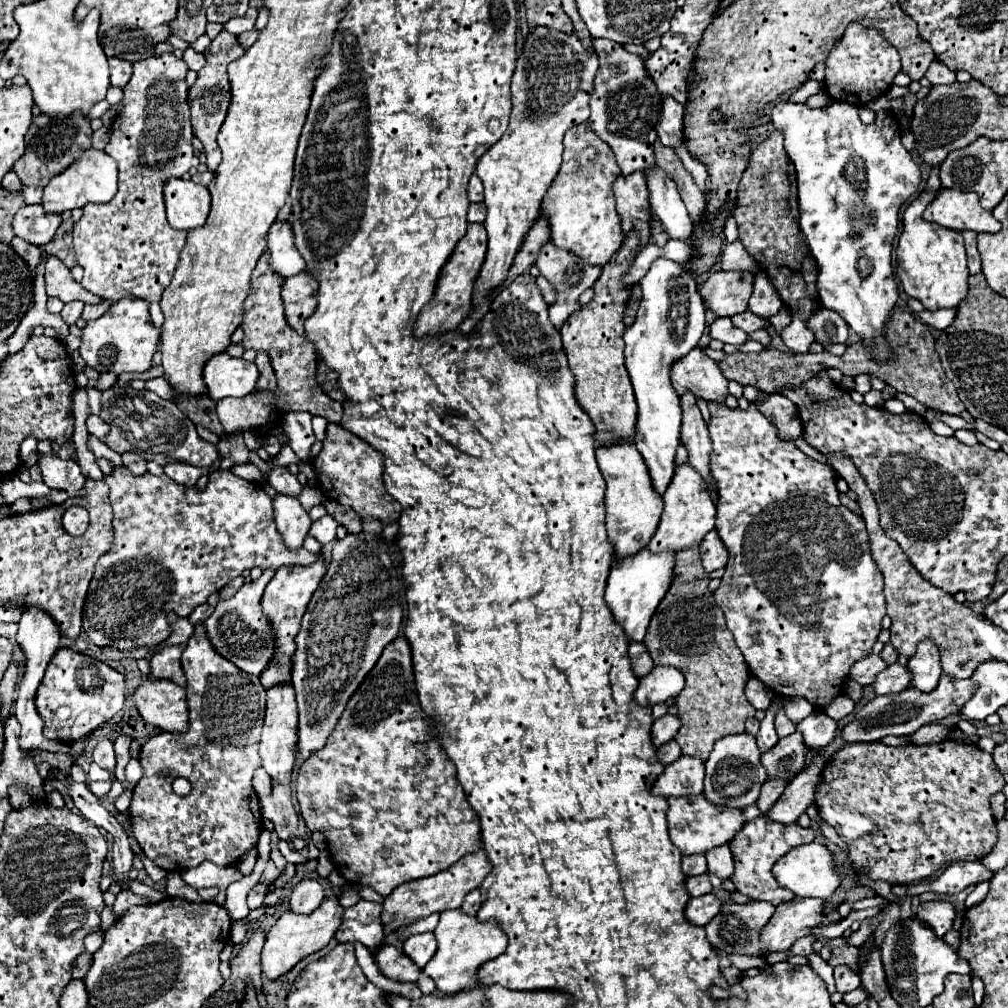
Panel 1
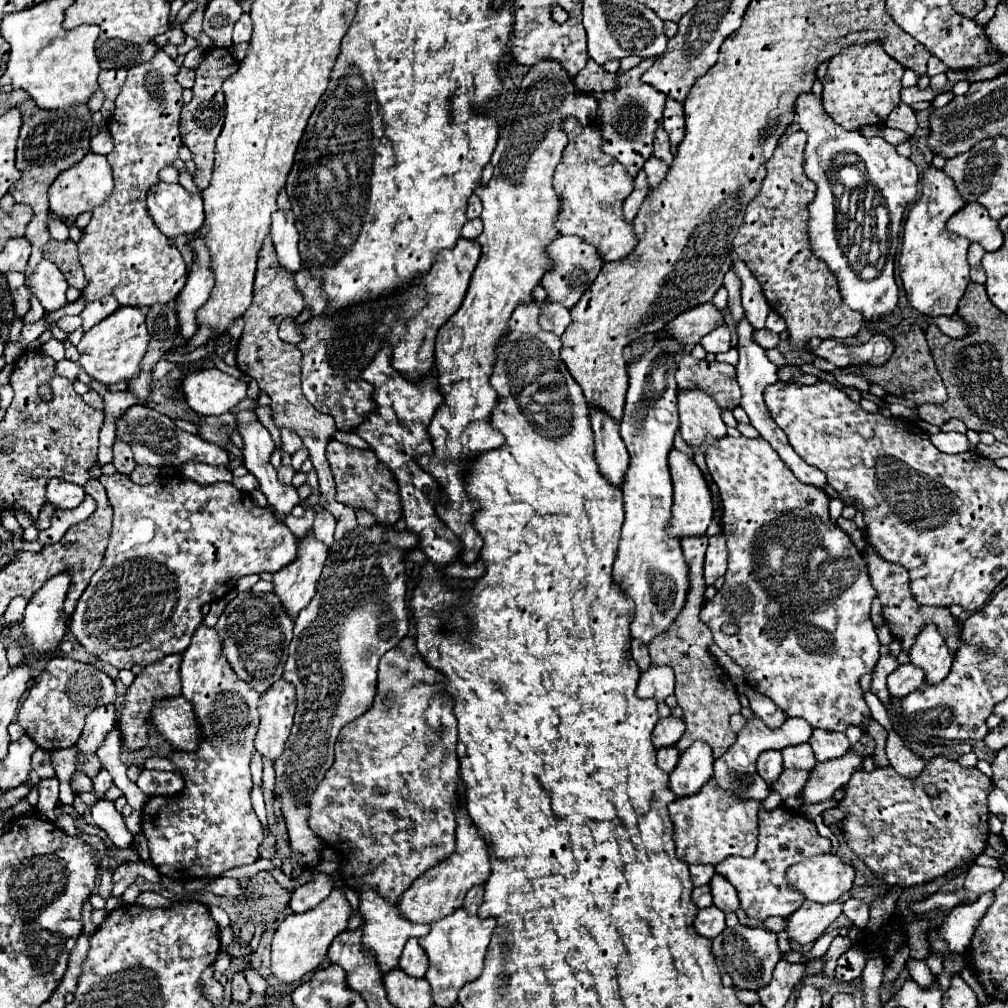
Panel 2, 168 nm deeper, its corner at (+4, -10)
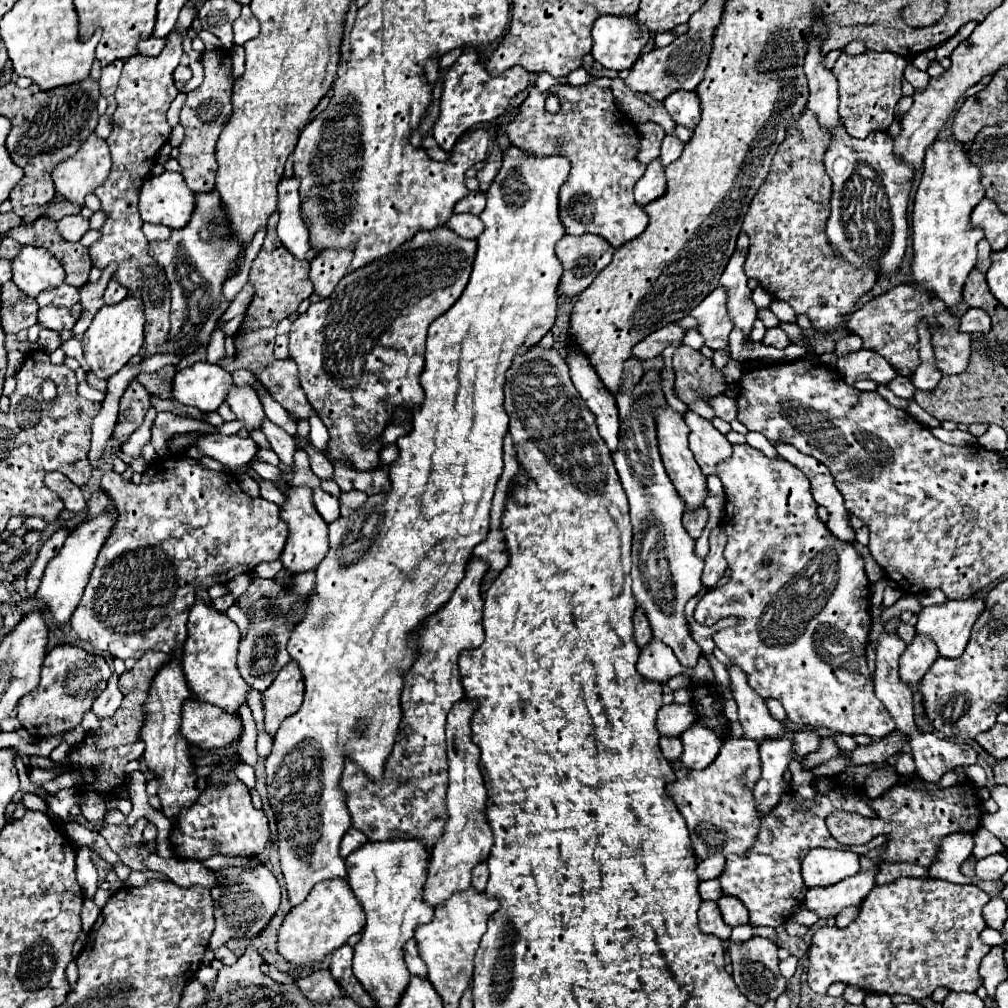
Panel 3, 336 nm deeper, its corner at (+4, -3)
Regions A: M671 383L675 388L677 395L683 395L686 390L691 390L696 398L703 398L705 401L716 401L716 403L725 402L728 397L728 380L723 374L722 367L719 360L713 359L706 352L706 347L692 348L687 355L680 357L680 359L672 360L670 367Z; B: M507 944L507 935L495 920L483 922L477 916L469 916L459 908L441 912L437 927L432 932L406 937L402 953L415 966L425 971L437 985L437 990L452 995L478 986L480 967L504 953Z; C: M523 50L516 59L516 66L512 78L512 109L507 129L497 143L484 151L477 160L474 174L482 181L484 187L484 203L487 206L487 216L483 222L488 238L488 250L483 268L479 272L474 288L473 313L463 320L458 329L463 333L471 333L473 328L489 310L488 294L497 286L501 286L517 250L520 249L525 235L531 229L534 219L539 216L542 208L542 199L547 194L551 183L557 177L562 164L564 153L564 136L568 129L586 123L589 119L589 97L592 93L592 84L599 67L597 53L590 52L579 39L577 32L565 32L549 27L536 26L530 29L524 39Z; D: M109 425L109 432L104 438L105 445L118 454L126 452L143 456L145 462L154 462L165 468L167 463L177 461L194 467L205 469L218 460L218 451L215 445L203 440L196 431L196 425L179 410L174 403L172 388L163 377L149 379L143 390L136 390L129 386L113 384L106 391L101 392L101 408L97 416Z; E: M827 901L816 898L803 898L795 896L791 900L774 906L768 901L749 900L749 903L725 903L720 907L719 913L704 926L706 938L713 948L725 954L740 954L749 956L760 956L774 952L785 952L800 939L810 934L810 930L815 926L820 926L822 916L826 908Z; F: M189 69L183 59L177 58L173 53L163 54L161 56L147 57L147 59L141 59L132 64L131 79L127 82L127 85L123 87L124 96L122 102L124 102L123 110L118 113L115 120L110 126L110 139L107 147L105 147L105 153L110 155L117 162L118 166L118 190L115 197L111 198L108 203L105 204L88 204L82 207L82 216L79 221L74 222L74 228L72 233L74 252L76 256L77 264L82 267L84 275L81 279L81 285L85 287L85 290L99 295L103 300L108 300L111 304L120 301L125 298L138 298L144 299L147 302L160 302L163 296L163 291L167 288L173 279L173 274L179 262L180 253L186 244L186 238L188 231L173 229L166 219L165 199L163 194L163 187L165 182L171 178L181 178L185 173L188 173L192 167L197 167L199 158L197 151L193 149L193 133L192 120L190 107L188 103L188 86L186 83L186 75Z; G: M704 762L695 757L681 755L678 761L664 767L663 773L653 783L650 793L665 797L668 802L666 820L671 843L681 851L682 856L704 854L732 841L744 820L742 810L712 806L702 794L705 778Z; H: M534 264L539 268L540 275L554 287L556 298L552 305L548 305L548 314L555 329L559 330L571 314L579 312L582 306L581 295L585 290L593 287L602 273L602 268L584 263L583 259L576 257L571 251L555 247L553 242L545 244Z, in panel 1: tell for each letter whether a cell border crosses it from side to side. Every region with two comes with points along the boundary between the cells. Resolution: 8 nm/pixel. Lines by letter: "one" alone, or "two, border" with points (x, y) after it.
A: one
B: two, border (432, 931), (437, 944), (436, 950), (422, 968)
C: one
D: two, border (144, 388), (159, 395), (173, 402)
E: two, border (776, 906), (774, 913), (758, 932), (759, 951), (761, 954)
F: one
G: two, border (701, 794), (689, 797), (669, 796), (667, 798)
H: one

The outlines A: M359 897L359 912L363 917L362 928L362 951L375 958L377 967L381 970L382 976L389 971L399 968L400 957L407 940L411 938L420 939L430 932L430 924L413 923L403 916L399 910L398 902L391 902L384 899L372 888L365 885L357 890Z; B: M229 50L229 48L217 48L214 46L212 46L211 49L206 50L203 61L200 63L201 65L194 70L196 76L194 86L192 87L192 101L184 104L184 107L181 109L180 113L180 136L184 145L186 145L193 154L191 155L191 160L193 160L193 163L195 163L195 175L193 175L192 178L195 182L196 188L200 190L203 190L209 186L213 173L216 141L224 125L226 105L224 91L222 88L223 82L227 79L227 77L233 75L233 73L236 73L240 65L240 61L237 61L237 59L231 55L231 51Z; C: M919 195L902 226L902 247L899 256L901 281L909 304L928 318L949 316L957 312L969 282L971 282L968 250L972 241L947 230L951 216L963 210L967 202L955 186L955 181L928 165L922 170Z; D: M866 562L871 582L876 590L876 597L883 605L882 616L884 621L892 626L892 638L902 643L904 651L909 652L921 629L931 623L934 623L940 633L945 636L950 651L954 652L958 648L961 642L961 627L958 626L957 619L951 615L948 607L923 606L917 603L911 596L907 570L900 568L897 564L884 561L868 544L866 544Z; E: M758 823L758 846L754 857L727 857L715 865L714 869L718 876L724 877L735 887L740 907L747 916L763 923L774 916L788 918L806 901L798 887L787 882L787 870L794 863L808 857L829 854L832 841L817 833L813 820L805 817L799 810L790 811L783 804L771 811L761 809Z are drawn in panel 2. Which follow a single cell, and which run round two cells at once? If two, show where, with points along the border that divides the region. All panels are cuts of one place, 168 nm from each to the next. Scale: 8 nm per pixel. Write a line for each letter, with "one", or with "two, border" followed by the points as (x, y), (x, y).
A: one
B: one
C: one
D: one
E: one

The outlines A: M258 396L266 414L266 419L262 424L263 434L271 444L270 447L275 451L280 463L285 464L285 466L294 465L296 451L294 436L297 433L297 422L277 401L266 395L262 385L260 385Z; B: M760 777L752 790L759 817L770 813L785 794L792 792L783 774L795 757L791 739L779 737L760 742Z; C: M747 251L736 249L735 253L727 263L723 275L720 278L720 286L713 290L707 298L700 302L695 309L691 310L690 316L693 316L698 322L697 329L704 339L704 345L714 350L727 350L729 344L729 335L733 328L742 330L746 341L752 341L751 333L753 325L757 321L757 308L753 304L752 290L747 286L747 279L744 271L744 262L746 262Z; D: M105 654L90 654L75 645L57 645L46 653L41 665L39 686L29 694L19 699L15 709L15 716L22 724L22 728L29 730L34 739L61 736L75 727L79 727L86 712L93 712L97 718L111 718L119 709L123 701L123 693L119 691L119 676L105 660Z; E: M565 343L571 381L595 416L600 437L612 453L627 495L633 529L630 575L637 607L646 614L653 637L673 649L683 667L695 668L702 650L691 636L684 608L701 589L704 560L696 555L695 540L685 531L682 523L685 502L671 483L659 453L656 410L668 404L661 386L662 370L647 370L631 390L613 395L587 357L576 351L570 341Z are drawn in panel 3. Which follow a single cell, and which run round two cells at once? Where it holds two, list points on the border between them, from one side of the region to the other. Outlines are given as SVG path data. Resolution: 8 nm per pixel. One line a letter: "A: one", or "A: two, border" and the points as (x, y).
A: two, border (266, 419), (276, 423), (293, 437)
B: one
C: two, border (720, 285), (725, 291), (725, 307), (734, 327)
D: two, border (112, 670), (107, 678), (106, 685), (92, 702), (90, 710)
E: two, border (615, 395), (619, 430), (618, 443), (611, 452)

